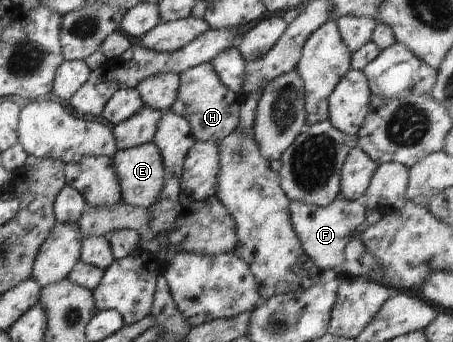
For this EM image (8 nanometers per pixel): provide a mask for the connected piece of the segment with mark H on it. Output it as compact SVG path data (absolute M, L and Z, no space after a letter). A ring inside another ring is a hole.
M209 63L187 69L179 75L179 80L178 95L171 109L188 121L196 140L218 145L219 141L236 131L239 122L236 94L222 83Z

